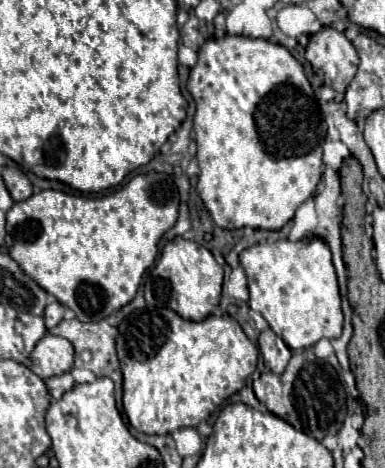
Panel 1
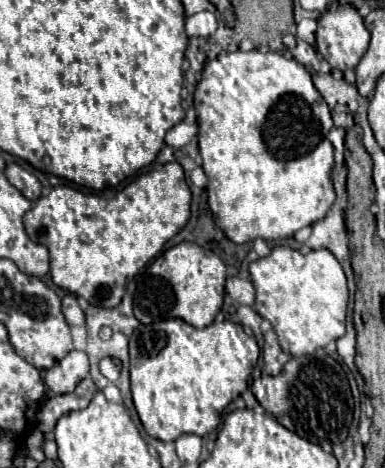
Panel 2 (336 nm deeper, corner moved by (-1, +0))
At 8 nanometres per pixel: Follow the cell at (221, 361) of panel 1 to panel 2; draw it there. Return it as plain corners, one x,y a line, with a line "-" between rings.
165,319
137,327
129,339
129,355
130,389
143,429
159,441
175,441
183,433
203,437
217,429
223,409
247,389
249,375
259,358
259,346
253,336
245,335
241,325
231,321
215,321
197,329
183,319

